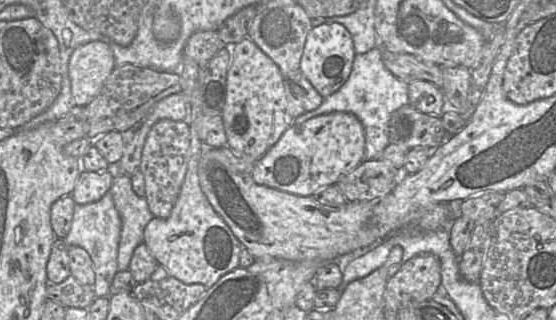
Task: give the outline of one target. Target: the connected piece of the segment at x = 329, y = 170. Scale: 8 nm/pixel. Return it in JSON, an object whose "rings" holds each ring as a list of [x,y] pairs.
{"rings":[[[335,111],[313,117],[301,124],[292,124],[261,158],[251,172],[259,184],[299,196],[312,196],[316,191],[335,185],[337,181],[364,161],[365,131],[361,121],[350,112]]]}

